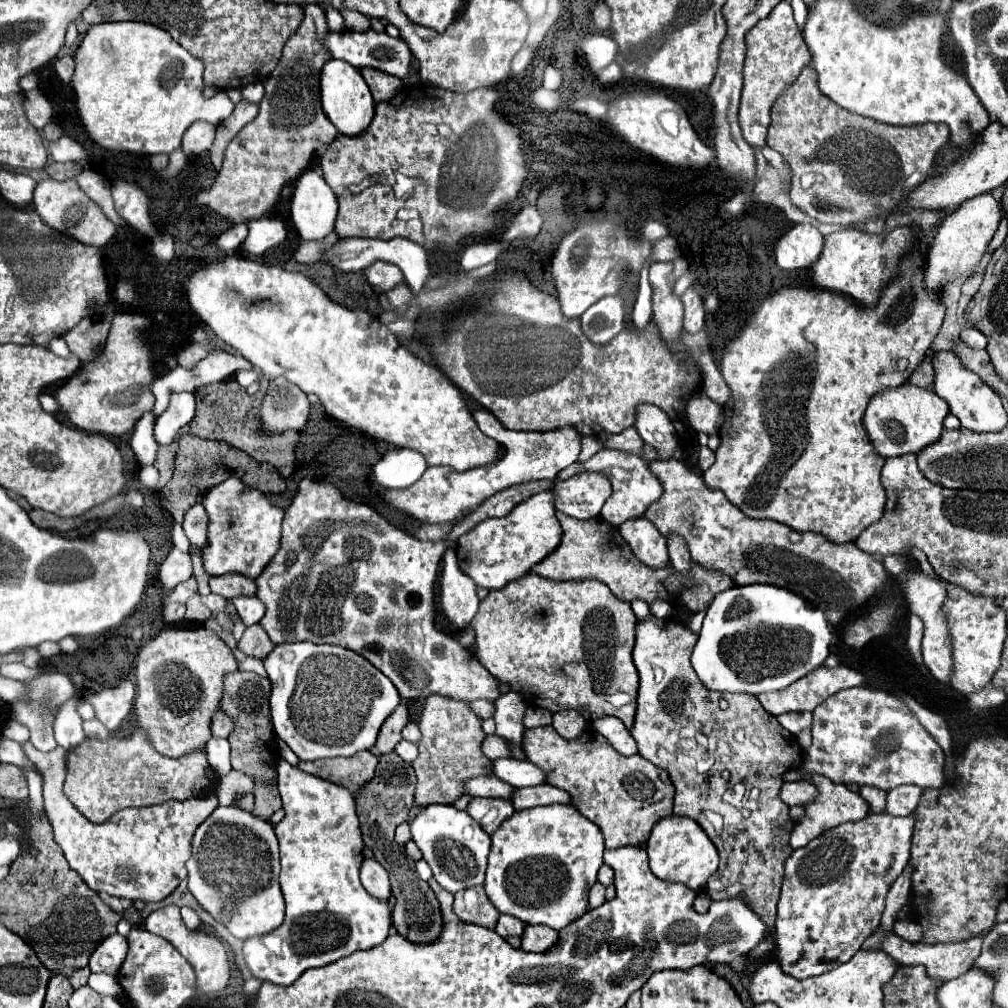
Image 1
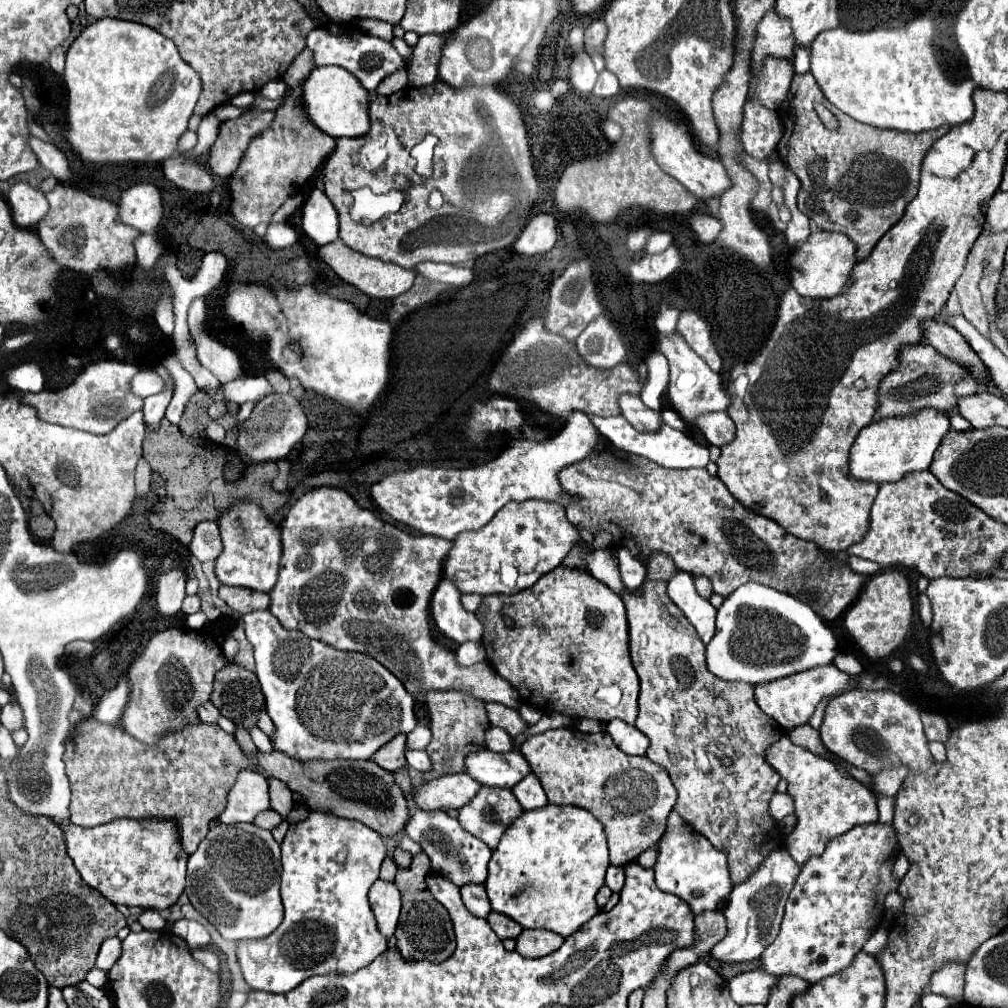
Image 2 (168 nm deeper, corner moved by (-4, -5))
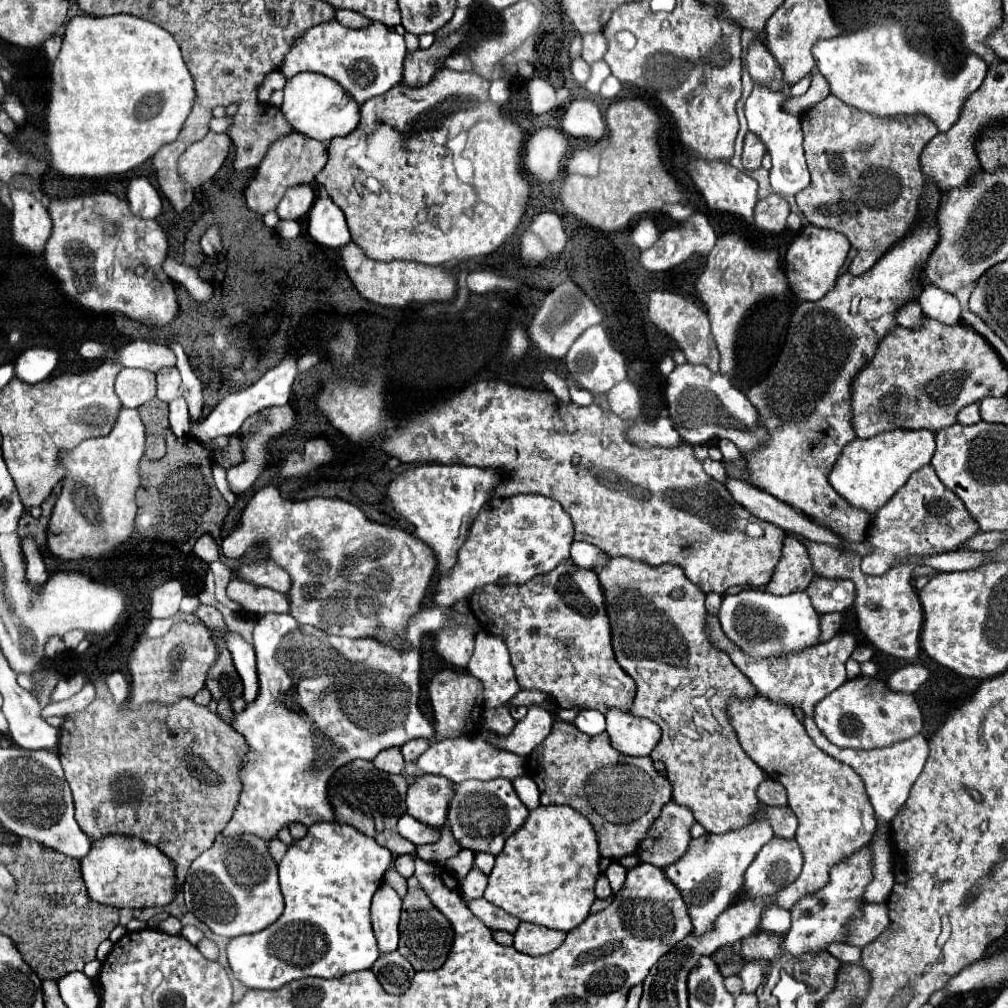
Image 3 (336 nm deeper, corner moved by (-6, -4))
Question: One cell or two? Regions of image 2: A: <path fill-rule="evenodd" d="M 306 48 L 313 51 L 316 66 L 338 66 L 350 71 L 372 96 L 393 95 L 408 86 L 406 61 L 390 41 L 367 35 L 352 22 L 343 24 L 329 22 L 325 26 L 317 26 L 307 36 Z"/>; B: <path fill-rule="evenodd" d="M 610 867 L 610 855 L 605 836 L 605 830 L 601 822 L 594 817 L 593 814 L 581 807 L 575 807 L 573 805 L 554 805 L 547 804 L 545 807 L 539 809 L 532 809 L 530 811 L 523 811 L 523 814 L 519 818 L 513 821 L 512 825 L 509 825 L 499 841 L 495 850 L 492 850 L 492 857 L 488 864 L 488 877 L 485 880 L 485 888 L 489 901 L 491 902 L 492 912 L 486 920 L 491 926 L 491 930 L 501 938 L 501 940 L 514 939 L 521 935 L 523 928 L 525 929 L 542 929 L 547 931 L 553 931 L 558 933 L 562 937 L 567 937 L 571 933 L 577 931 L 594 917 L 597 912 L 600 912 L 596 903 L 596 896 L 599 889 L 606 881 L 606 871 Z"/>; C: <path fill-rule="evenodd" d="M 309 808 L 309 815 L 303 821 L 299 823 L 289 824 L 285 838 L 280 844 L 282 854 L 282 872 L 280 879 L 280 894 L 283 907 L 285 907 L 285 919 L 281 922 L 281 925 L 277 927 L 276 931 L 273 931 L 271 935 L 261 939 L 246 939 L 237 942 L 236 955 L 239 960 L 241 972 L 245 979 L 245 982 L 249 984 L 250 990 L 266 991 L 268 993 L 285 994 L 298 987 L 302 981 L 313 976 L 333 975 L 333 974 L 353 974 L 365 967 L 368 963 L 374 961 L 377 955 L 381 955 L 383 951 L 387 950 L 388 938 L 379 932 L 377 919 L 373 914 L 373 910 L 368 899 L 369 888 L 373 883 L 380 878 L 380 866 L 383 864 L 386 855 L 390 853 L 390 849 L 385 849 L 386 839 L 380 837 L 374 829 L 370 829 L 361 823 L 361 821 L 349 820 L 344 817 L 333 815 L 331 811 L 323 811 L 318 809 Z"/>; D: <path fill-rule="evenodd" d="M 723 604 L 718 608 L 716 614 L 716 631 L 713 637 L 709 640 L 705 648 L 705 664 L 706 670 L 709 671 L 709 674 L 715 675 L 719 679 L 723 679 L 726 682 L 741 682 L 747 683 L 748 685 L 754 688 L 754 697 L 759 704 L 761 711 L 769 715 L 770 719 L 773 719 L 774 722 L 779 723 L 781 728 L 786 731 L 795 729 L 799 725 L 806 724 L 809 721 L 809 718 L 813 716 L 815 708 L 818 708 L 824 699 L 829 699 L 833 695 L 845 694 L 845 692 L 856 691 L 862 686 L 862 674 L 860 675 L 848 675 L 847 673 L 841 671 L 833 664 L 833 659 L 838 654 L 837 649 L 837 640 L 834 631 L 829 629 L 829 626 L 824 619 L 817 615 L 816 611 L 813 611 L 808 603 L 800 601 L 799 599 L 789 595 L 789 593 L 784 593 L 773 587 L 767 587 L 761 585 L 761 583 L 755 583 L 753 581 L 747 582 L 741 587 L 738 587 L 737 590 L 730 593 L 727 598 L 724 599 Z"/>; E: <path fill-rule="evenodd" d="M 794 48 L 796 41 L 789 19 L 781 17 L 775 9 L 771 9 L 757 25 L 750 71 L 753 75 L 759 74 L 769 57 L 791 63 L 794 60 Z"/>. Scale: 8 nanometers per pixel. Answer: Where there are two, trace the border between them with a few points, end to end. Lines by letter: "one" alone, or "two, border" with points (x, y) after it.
A: two, border (405, 68), (385, 76), (374, 89), (374, 94)
B: two, border (492, 911), (500, 912), (512, 918), (523, 927)
C: one
D: two, border (832, 662), (813, 666), (771, 682), (762, 682), (753, 687)
E: one

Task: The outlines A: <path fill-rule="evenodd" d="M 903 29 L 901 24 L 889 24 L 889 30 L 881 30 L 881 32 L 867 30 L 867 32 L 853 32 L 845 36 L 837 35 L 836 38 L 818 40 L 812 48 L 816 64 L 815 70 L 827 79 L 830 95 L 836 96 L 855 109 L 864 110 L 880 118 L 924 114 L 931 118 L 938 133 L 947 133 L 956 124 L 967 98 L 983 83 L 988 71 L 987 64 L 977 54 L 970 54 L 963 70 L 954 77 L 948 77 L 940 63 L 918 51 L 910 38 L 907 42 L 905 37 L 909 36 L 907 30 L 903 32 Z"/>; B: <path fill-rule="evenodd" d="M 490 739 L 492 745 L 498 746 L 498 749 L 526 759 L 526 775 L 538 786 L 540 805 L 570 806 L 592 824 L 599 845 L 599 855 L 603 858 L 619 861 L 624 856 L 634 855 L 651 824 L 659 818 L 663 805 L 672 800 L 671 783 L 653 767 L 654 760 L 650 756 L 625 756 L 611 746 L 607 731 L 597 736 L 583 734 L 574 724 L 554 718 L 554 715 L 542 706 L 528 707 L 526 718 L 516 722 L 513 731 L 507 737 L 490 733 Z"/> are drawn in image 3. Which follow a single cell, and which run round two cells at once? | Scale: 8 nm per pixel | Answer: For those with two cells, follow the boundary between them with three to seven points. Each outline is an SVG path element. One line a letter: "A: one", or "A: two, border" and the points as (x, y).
A: one
B: two, border (554, 718), (551, 722), (550, 731), (526, 758)

